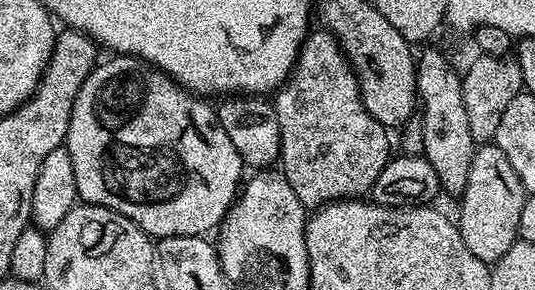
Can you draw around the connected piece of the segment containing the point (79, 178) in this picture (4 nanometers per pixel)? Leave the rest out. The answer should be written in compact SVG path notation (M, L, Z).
M120 54L117 56L110 56L110 59L105 62L105 60L99 61L95 65L94 71L89 74L89 76L84 80L84 84L80 88L80 92L76 92L76 100L72 104L72 120L68 124L68 132L66 133L66 141L64 143L68 156L72 156L72 173L76 175L76 192L78 193L79 199L83 203L92 205L92 206L106 206L110 210L115 210L120 212L124 216L128 216L132 221L141 228L145 234L150 235L151 239L157 240L160 238L171 238L172 236L206 236L209 235L216 227L221 225L223 218L226 216L226 211L230 209L230 205L234 203L235 198L238 197L240 193L240 187L244 182L244 163L240 152L236 152L235 145L232 144L232 140L228 140L228 132L224 132L224 128L220 124L218 115L216 113L215 107L213 105L209 106L207 99L202 96L195 96L182 89L174 79L169 78L167 74L163 74L154 69L150 63L144 61L142 58L134 58L130 54Z

